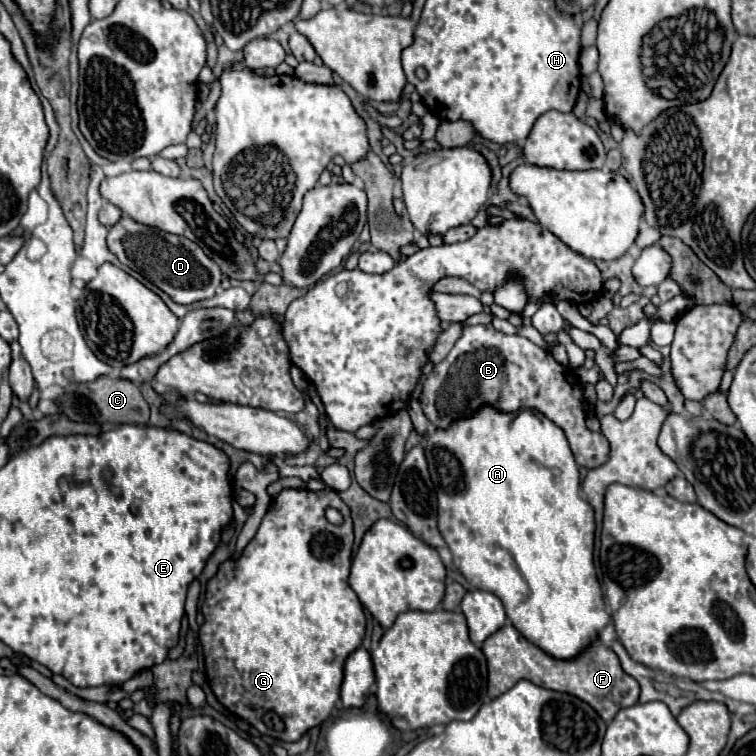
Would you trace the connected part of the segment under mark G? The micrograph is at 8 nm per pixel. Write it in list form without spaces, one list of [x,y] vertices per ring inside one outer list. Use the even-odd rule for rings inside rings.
[[[281,490],[269,504],[267,514],[263,516],[263,522],[255,534],[255,538],[245,546],[241,558],[229,558],[223,564],[219,564],[217,574],[207,582],[207,594],[205,594],[205,602],[201,606],[203,612],[203,626],[199,628],[199,640],[203,646],[203,656],[205,656],[205,674],[209,680],[209,686],[215,694],[215,698],[235,716],[247,720],[251,726],[255,726],[261,734],[273,736],[277,740],[283,742],[297,742],[307,730],[319,726],[321,722],[325,722],[331,716],[331,710],[335,706],[335,702],[339,700],[339,688],[343,682],[343,664],[347,660],[347,656],[357,650],[357,646],[361,644],[363,636],[365,636],[365,614],[363,614],[363,606],[357,598],[357,594],[351,590],[351,586],[347,584],[349,578],[349,566],[351,566],[351,552],[353,552],[353,522],[351,522],[351,512],[347,508],[347,504],[339,498],[337,492],[333,490],[319,490],[319,492],[311,492],[311,490]],[[325,508],[337,508],[343,514],[343,524],[335,526],[329,524],[325,518]],[[273,710],[281,722],[283,722],[283,730],[271,730],[265,726],[263,722],[263,712]]]

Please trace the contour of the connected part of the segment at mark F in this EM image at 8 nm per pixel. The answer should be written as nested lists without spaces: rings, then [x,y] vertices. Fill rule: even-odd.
[[[507,622],[503,628],[499,628],[495,634],[491,634],[483,642],[483,654],[487,658],[487,672],[489,672],[489,696],[497,698],[509,688],[513,688],[519,680],[529,680],[541,688],[557,690],[557,692],[567,692],[583,702],[589,702],[593,710],[605,720],[611,722],[613,716],[627,706],[637,704],[639,700],[639,684],[635,678],[623,672],[619,658],[615,652],[605,648],[601,642],[591,644],[581,656],[573,660],[557,660],[545,654],[541,648],[525,640],[519,630]],[[509,676],[509,680],[507,680]]]

